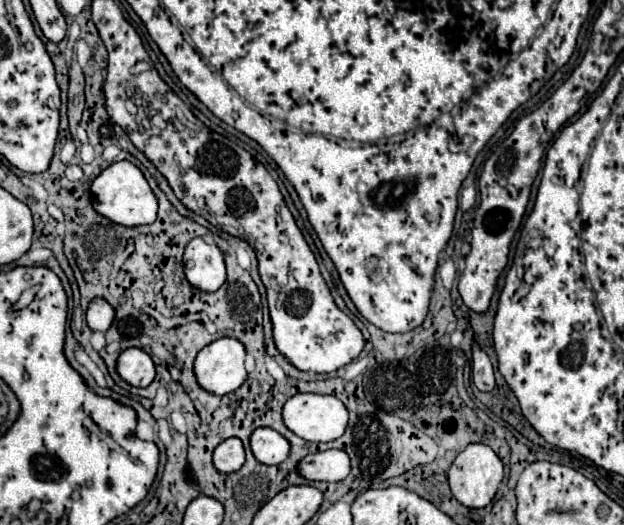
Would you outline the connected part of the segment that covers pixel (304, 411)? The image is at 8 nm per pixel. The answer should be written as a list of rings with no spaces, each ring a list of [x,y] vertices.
[[[298,393],[284,405],[284,423],[298,437],[320,443],[338,439],[348,425],[344,403],[332,395]]]

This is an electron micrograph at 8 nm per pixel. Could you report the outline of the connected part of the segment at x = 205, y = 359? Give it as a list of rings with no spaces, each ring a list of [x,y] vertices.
[[[222,337],[212,341],[198,353],[194,363],[194,373],[200,387],[216,395],[236,391],[248,377],[244,357],[246,349],[238,339]]]

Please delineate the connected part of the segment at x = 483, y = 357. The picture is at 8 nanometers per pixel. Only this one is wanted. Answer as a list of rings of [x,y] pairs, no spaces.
[[[474,343],[474,359],[472,359],[472,379],[480,391],[494,389],[494,371],[488,355]]]

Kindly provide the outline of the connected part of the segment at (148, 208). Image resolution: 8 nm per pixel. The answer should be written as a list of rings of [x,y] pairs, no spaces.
[[[116,161],[110,167],[106,167],[94,179],[92,195],[94,195],[94,209],[114,223],[134,227],[134,225],[148,225],[148,223],[156,221],[158,199],[152,193],[142,171],[130,161]]]

